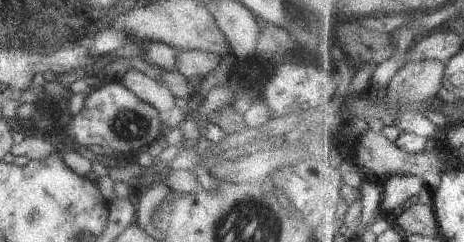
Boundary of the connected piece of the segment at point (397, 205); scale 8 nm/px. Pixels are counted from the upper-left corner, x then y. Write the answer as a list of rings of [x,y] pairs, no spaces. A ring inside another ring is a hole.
[[[394,175],[383,179],[382,217],[388,217],[394,209],[400,209],[405,203],[415,201],[416,194],[424,184],[425,180],[416,175]]]

